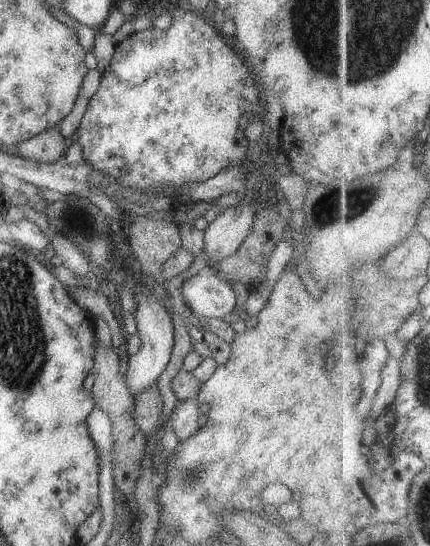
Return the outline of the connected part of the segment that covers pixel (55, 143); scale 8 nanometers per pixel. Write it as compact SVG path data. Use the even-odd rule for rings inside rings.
M56 125L17 146L19 155L23 156L23 159L30 159L37 163L54 163L63 158L69 143L70 140L61 135Z

